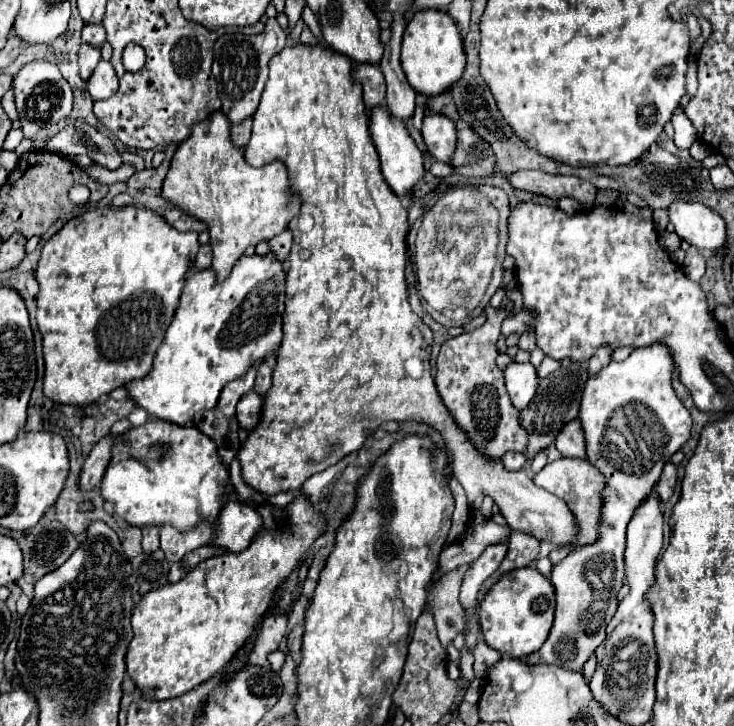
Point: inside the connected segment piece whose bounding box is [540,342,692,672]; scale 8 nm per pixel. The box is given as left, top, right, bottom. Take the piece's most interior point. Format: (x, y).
(634, 422)

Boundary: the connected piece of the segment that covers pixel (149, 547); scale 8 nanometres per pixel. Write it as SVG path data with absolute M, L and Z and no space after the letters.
M146 526L142 528L142 550L144 552L156 552L160 548L158 544L158 528Z

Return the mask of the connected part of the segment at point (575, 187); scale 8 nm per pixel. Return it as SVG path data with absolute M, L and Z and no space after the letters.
M521 170L511 174L508 179L515 189L542 194L554 200L570 196L580 204L592 204L598 192L590 182L584 182L576 176L552 176L542 174L540 170Z

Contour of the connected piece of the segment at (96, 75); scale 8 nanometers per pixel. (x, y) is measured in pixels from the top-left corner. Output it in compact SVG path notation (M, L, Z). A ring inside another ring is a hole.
M102 60L88 80L88 92L94 100L110 98L118 90L118 76L110 62Z

